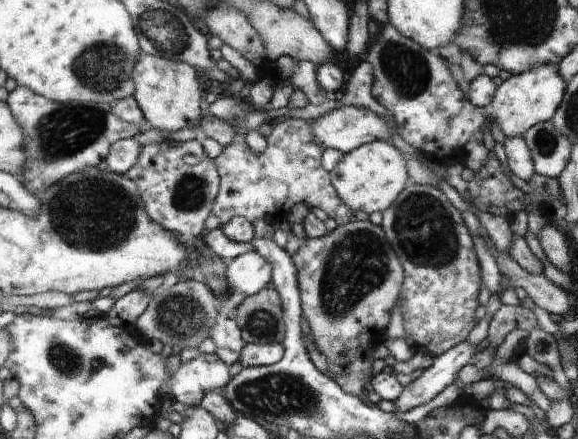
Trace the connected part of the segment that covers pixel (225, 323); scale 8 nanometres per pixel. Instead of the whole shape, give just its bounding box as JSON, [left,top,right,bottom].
[210,316,245,367]

